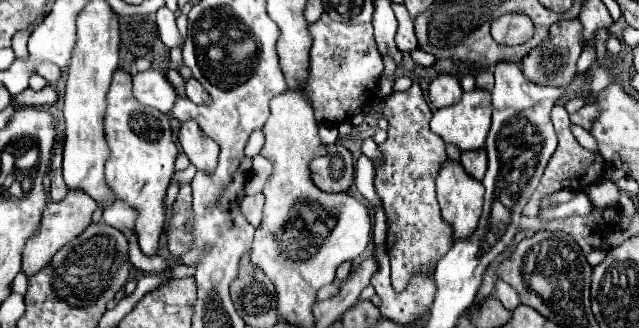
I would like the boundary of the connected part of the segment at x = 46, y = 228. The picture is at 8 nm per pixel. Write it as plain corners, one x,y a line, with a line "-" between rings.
69,190
67,196
61,202
49,202
45,212
43,212
43,220
39,226
39,234
35,234
23,250
23,266
21,270
27,274
27,278
33,272
39,272
41,268
45,268
51,258
55,256
57,250
61,250
65,244
69,244
71,240
75,240
89,224
91,224
91,214
95,212
97,204
91,196
87,196
85,192
77,192
77,190

